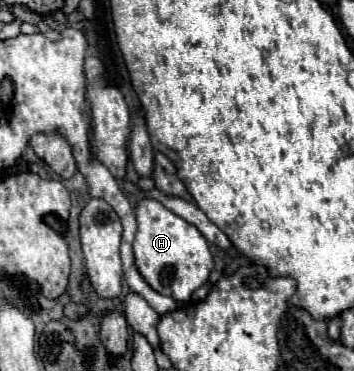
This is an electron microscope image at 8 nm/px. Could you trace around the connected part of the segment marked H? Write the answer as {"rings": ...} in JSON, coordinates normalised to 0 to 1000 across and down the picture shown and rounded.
{"rings":[[[401,534],[384,550],[390,625],[379,647],[384,722],[407,755],[452,792],[486,798],[492,809],[531,809],[554,776],[565,776],[605,717],[582,642],[542,615],[525,593],[463,561],[446,539]]]}

